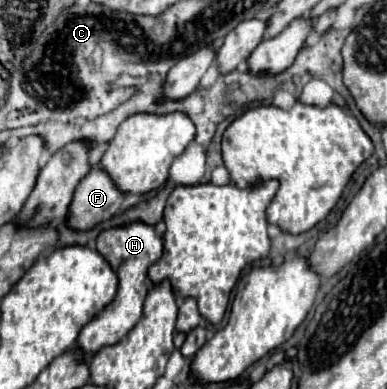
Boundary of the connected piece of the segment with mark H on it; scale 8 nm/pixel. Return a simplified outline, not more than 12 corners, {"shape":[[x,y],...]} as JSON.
{"shape":[[146,222],[102,230],[98,252],[118,274],[114,300],[82,328],[88,356],[140,320],[148,266],[164,240]]}

